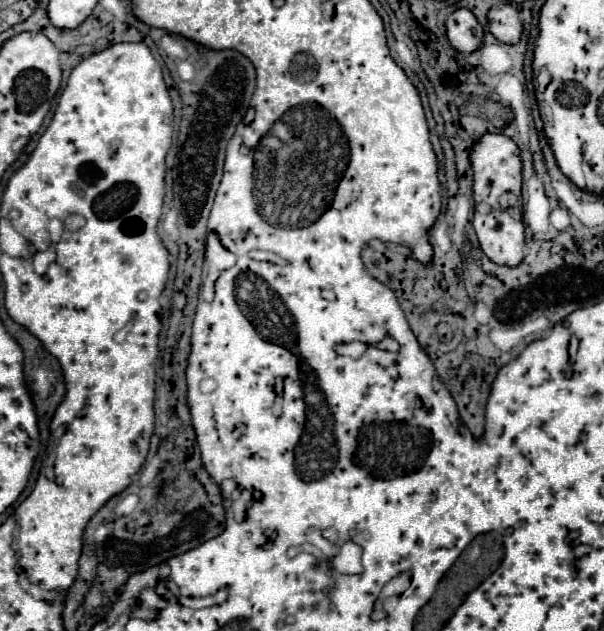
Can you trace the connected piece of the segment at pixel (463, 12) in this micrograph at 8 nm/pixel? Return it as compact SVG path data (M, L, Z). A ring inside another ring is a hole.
M459 8L453 14L449 14L445 28L447 28L447 38L455 50L473 52L481 46L483 28L471 10Z

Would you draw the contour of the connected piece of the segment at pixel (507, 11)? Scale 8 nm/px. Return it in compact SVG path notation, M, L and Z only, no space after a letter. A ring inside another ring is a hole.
M503 4L501 8L491 8L489 14L489 30L491 34L505 44L517 44L521 38L521 20L517 10L511 4Z

